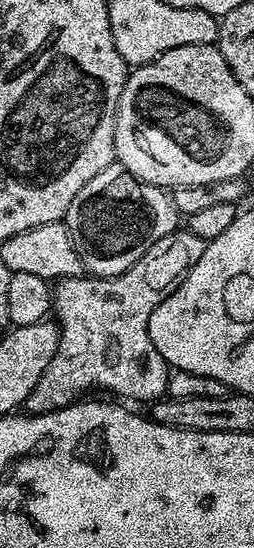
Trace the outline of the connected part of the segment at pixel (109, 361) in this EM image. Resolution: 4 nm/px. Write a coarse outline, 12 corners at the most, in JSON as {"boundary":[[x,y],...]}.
{"boundary":[[156,240],[119,276],[56,282],[58,349],[24,402],[169,392],[155,307],[208,242]]}

